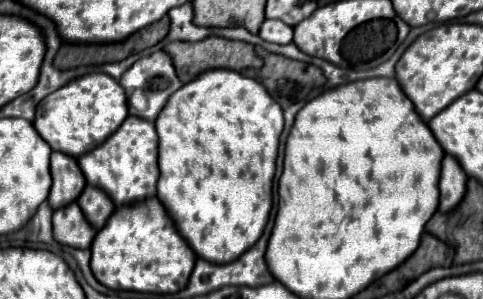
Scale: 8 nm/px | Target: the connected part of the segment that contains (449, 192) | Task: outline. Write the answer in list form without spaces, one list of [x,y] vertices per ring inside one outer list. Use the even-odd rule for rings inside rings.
[[[444,156],[440,170],[440,212],[450,212],[458,206],[466,190],[466,172],[452,156]]]

